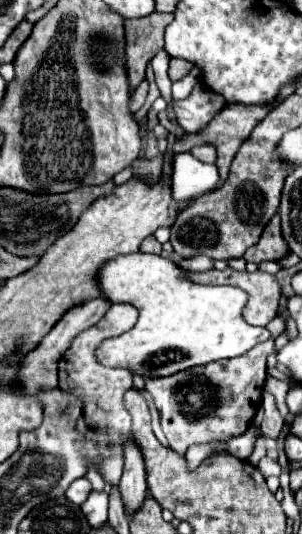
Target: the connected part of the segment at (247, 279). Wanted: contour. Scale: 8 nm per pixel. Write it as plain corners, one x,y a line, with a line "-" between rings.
233,268
225,270
205,270
189,272
189,280
195,284
231,284
243,288
249,300
243,308
243,318
251,326
265,326
277,316
281,286
273,274
267,272
237,272

